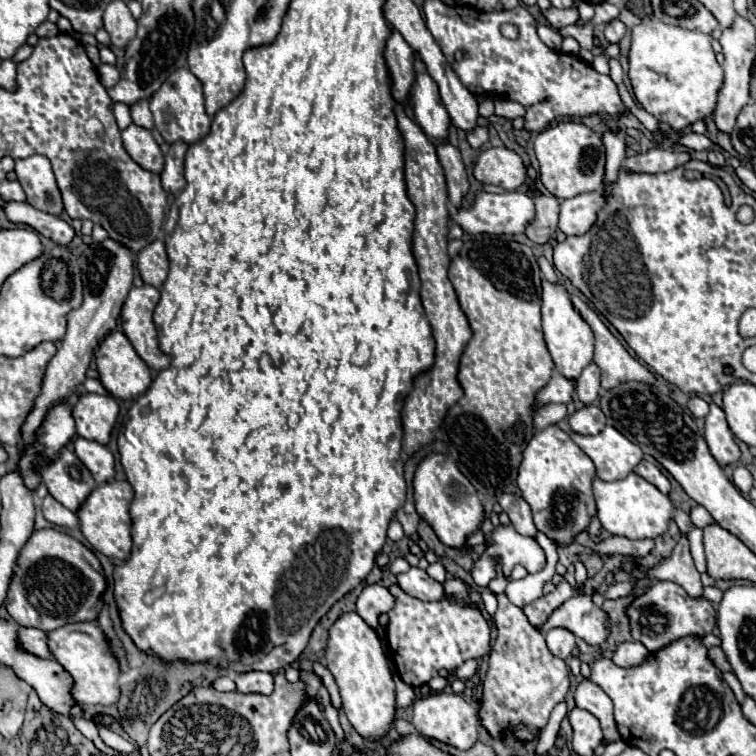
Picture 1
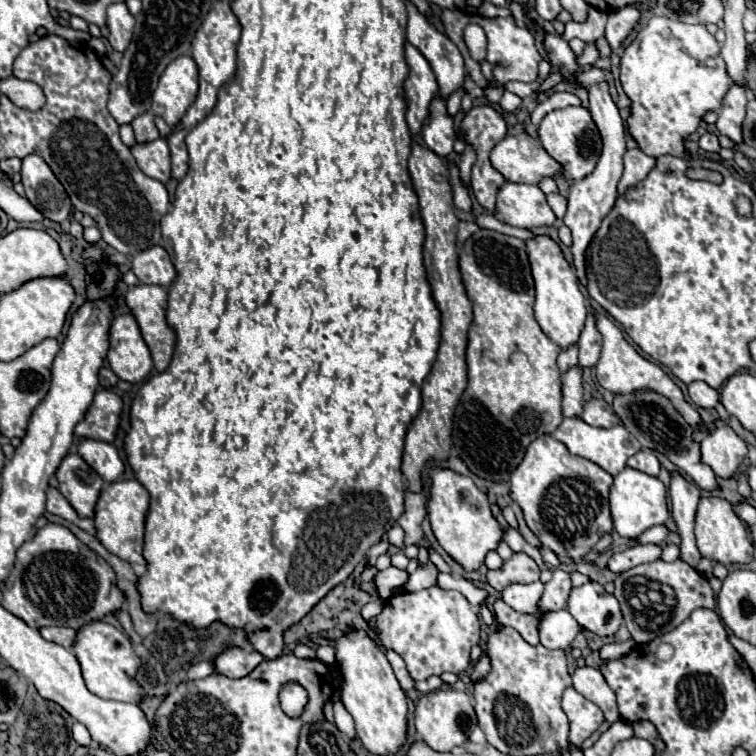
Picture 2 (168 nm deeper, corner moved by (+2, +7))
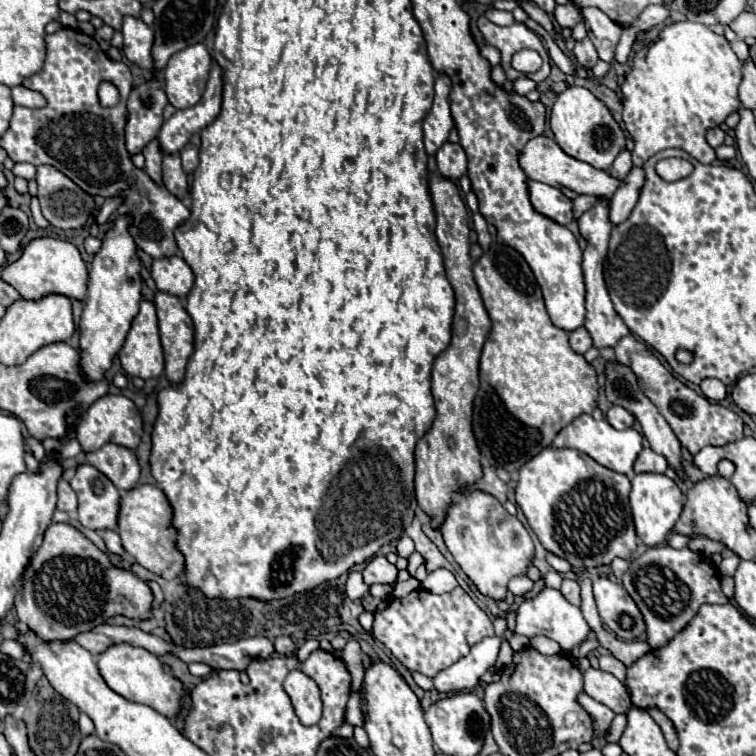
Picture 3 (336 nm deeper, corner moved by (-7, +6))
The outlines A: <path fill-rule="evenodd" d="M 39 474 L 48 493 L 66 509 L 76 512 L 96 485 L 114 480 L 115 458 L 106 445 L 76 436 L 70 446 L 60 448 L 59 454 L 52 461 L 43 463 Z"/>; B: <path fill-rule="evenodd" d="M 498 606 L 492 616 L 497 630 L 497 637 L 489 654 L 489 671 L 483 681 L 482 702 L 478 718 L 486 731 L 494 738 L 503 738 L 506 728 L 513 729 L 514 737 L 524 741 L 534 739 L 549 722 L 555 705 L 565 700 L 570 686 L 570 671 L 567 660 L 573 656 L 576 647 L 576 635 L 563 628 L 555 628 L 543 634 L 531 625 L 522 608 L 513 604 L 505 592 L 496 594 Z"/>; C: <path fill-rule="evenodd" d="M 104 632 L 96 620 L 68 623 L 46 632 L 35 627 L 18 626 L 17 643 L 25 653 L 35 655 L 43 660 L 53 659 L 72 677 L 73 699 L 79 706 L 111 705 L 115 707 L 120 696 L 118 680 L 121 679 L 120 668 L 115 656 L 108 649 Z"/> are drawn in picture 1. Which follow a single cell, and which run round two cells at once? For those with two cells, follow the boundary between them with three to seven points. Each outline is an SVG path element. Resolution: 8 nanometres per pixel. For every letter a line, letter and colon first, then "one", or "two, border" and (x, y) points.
A: two, border (70, 445), (71, 450), (97, 484)
B: two, border (544, 634), (547, 648), (553, 654), (566, 661)
C: two, border (46, 632), (46, 646), (52, 658)

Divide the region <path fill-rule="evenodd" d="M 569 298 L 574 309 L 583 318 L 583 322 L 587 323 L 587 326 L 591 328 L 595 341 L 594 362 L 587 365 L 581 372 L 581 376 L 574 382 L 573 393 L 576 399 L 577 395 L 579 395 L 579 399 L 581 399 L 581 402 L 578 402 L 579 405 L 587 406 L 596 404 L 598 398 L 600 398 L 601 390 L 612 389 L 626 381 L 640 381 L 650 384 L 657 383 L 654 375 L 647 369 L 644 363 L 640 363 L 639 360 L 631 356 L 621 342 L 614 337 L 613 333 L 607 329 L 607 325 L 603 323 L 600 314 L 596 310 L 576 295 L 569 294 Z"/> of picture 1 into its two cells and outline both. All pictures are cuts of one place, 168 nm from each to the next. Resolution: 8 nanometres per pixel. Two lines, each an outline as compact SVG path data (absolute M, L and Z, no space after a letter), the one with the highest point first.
M569 294L569 298L574 309L579 312L579 316L583 318L583 322L587 323L587 326L591 328L592 334L594 334L594 363L596 363L600 369L602 390L612 389L626 381L640 381L650 384L657 383L654 375L647 369L644 363L640 363L639 360L631 356L621 342L614 337L613 333L607 329L607 325L603 323L600 314L598 314L596 310L591 308L576 295Z
M592 362L583 369L581 376L574 382L573 393L576 399L579 395L579 405L587 406L598 402L601 390L600 369Z

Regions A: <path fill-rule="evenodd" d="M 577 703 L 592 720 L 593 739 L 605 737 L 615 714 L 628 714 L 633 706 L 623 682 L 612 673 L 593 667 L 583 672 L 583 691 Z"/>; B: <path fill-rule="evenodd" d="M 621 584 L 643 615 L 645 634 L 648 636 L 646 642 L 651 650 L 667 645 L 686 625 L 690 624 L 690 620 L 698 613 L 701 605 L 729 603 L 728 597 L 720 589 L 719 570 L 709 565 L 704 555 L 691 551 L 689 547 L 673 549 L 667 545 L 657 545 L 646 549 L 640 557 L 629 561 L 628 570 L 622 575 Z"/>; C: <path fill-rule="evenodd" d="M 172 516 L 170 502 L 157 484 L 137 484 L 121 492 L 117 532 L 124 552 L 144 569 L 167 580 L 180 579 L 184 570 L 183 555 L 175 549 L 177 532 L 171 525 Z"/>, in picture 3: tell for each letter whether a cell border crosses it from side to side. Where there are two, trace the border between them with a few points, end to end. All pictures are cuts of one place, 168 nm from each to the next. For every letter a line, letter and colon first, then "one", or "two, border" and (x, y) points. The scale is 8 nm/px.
A: two, border (583, 691), (603, 703), (614, 714)
B: one
C: one

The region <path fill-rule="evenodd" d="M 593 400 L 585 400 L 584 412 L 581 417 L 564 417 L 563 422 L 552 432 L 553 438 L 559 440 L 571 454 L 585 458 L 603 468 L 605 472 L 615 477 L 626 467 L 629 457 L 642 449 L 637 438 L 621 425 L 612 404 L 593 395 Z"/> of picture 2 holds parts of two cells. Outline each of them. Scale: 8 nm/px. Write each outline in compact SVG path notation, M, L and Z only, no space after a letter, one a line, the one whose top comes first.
M593 395L593 397L596 398L593 398L591 402L589 402L589 399L585 400L584 412L581 415L582 420L590 424L590 426L596 426L597 428L612 428L620 423L612 408L612 404L607 404L598 395Z
M564 417L563 422L552 432L552 436L564 444L571 454L597 464L613 477L622 472L629 457L642 449L637 438L621 423L612 428L597 428L587 424L581 417Z

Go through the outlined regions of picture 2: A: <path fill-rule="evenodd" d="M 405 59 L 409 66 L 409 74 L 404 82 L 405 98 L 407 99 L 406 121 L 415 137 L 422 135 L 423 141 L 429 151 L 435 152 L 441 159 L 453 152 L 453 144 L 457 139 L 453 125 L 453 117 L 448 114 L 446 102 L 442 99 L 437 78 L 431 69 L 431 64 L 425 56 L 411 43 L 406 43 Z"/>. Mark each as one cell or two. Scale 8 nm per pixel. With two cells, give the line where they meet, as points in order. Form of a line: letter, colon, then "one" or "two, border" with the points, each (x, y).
A: two, border (441, 99), (436, 98), (428, 105), (428, 120), (421, 128), (422, 134)

